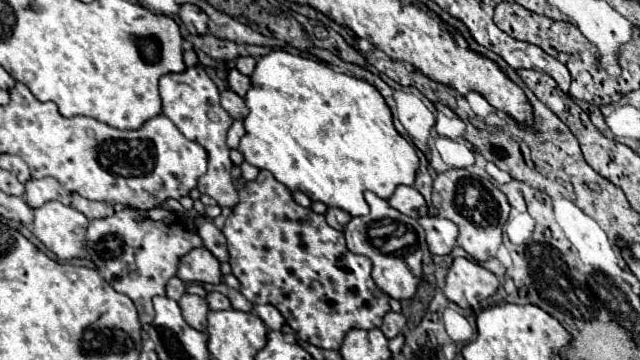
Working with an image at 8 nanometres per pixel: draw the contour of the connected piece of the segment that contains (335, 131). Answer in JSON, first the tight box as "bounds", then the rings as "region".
{"bounds":[239,50,419,217],"region":[[[273,50],[263,56],[251,74],[251,82],[253,84],[245,94],[249,114],[243,124],[247,134],[241,138],[239,152],[249,164],[259,170],[269,170],[289,190],[305,192],[311,200],[339,206],[351,217],[359,217],[369,213],[365,190],[387,200],[393,196],[397,186],[413,186],[415,172],[419,168],[417,150],[395,130],[389,106],[369,82],[335,72],[327,64],[299,54],[289,54],[285,50]]]}

